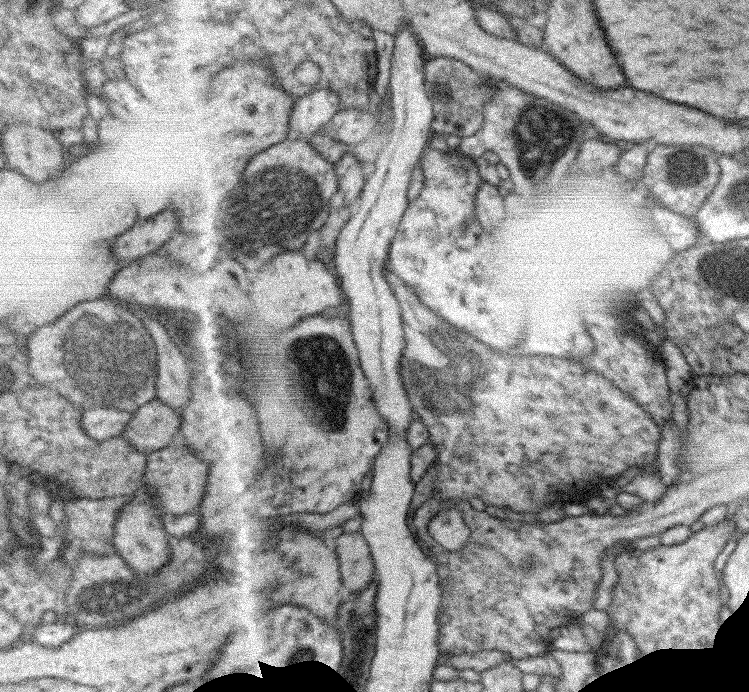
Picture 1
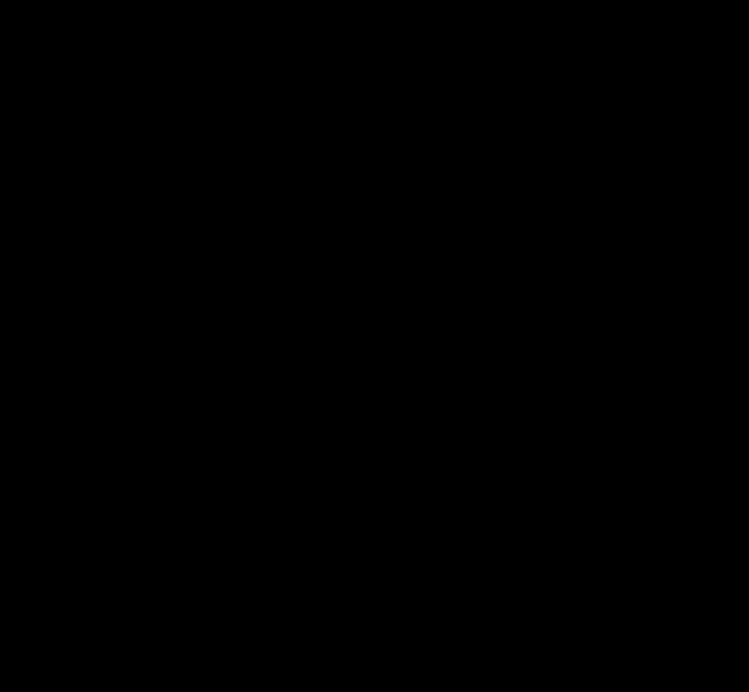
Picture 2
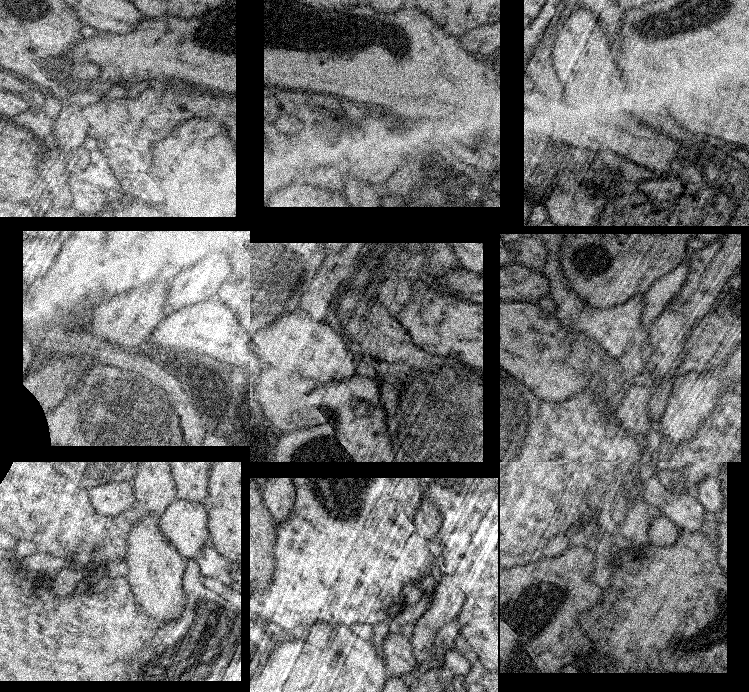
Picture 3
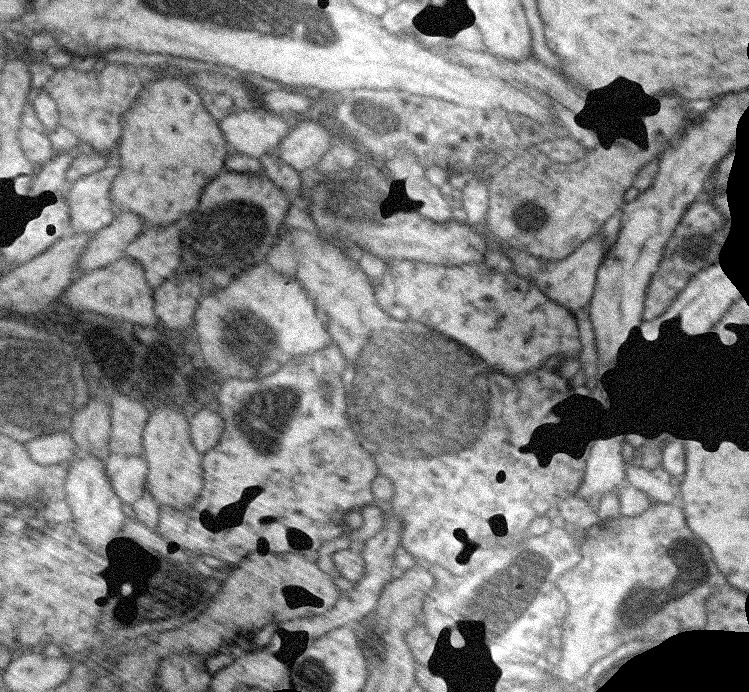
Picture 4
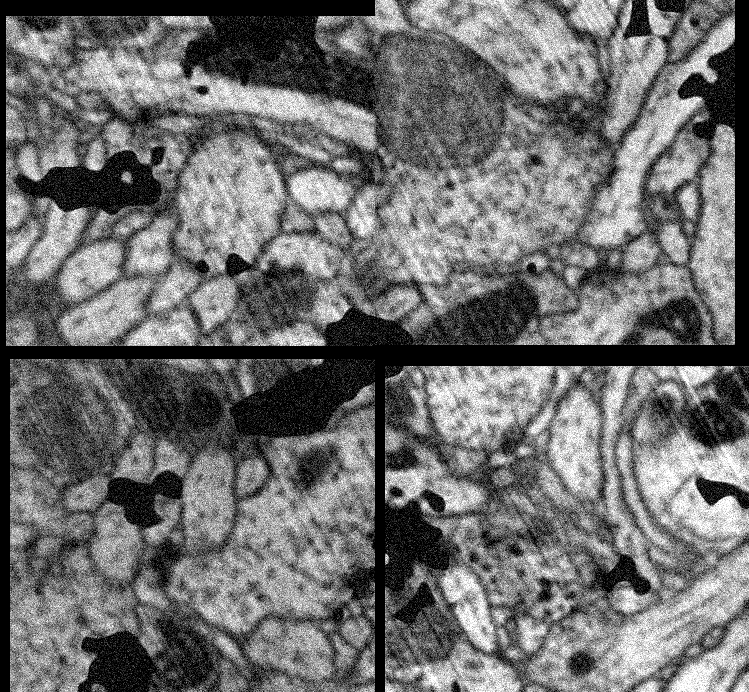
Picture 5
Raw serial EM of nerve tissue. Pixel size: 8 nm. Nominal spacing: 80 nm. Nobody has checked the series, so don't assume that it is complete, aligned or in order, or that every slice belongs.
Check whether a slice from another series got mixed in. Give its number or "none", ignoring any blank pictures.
none

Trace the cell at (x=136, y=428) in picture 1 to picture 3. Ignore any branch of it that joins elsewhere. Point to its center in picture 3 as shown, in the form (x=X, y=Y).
(x=156, y=486)

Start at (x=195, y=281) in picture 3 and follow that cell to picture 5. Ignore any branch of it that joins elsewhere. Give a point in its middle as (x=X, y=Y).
(x=175, y=286)

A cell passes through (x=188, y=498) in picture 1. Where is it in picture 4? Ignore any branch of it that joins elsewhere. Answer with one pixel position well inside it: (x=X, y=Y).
(x=126, y=474)

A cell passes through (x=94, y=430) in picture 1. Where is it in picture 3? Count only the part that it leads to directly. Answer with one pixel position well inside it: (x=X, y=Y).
(x=114, y=499)

